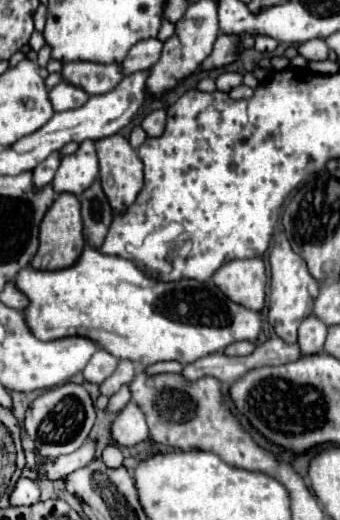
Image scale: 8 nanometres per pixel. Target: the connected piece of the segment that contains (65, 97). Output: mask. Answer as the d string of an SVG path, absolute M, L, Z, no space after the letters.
M58 84L50 90L50 102L52 102L56 112L78 108L86 100L88 100L88 94L84 90L80 90L78 86L72 86L72 84Z

